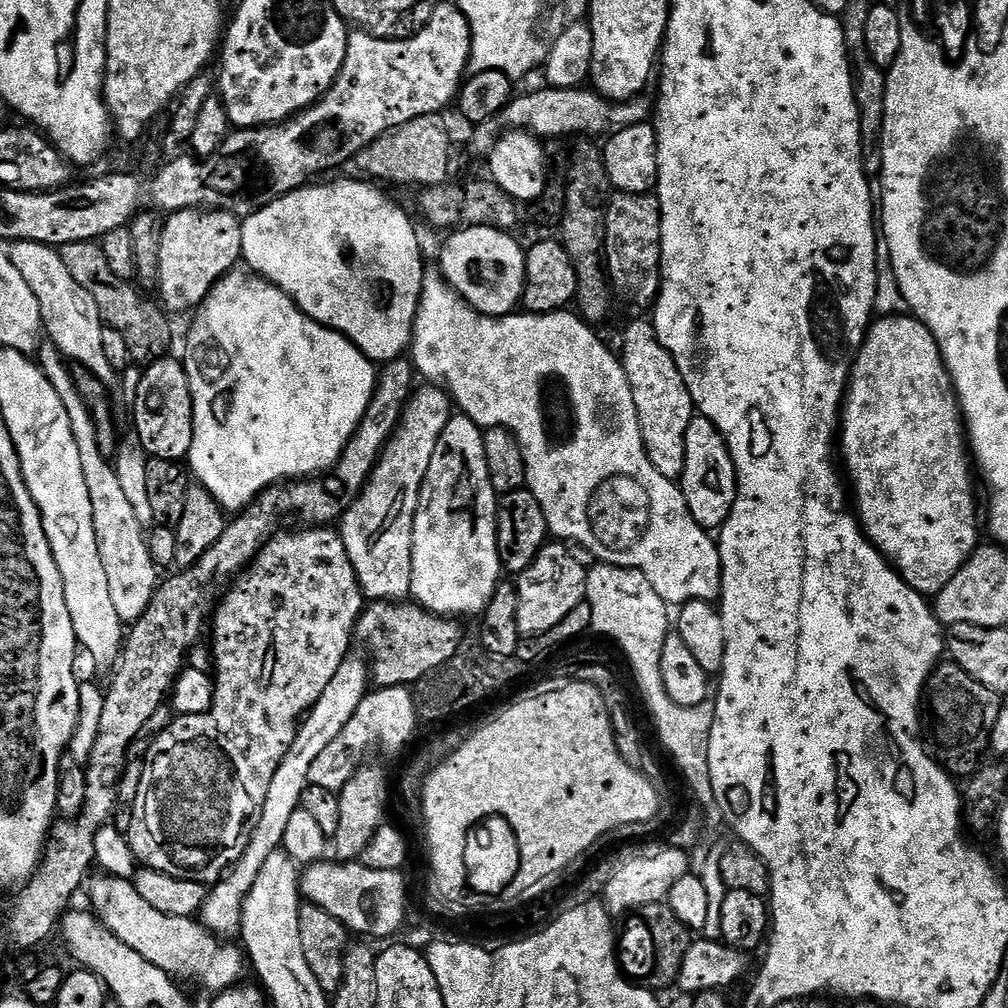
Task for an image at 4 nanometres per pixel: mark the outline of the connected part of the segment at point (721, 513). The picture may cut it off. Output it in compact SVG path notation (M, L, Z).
M699 414L693 415L690 430L686 430L686 466L682 491L694 522L709 530L719 530L724 525L736 501L736 467L726 442L719 430Z

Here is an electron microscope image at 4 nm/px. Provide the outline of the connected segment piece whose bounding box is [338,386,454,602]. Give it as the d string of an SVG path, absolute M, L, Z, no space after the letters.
M440 386L417 387L396 427L396 433L388 439L388 445L380 454L380 460L374 466L370 478L364 484L360 497L344 511L338 524L340 537L344 539L346 554L350 554L350 562L356 571L360 589L369 601L391 600L400 602L412 590L412 543L414 542L414 518L420 501L422 482L426 478L426 470L430 470L430 458L434 458L434 450L438 447L438 438L442 438L442 430L452 421L454 405L451 396Z

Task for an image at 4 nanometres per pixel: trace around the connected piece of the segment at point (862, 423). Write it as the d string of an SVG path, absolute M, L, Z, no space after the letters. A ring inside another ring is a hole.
M911 314L881 316L869 327L868 337L865 338L864 345L861 346L856 360L852 363L852 377L848 379L848 391L842 405L842 431L838 436L838 448L839 451L844 451L842 464L846 469L847 479L850 481L850 492L854 497L854 508L858 513L860 526L864 529L868 541L882 553L885 560L899 572L901 578L915 592L925 598L935 597L936 593L942 590L942 586L946 586L946 582L950 582L950 578L958 574L960 567L981 543L982 537L980 537L980 528L976 525L976 488L972 485L974 468L970 463L970 448L966 443L966 428L962 423L956 385L953 384L952 376L944 365L938 342L934 342L934 334L930 334L928 327L915 316Z

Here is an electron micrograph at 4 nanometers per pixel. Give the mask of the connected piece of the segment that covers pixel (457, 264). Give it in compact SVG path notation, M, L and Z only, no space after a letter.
M464 226L453 231L438 267L452 289L484 316L507 316L521 303L526 283L526 252L507 231L487 226Z

